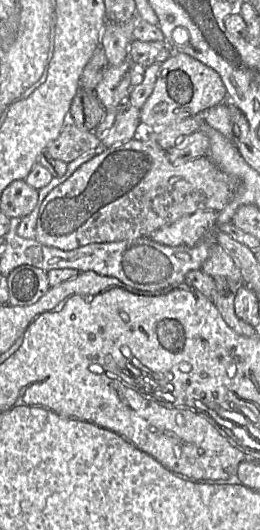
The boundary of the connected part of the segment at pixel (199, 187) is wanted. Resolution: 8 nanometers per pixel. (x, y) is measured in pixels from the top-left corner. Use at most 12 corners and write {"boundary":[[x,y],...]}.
{"boundary":[[134,137],[46,196],[35,239],[73,250],[222,210],[238,180]]}

